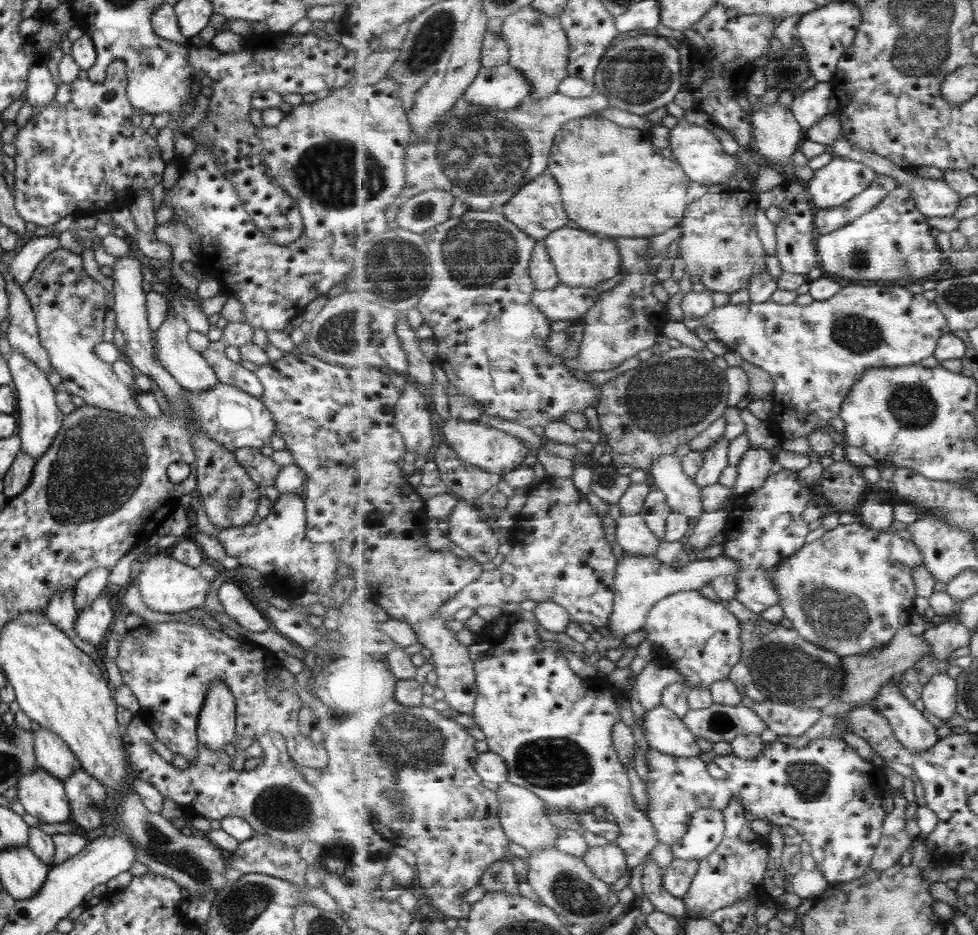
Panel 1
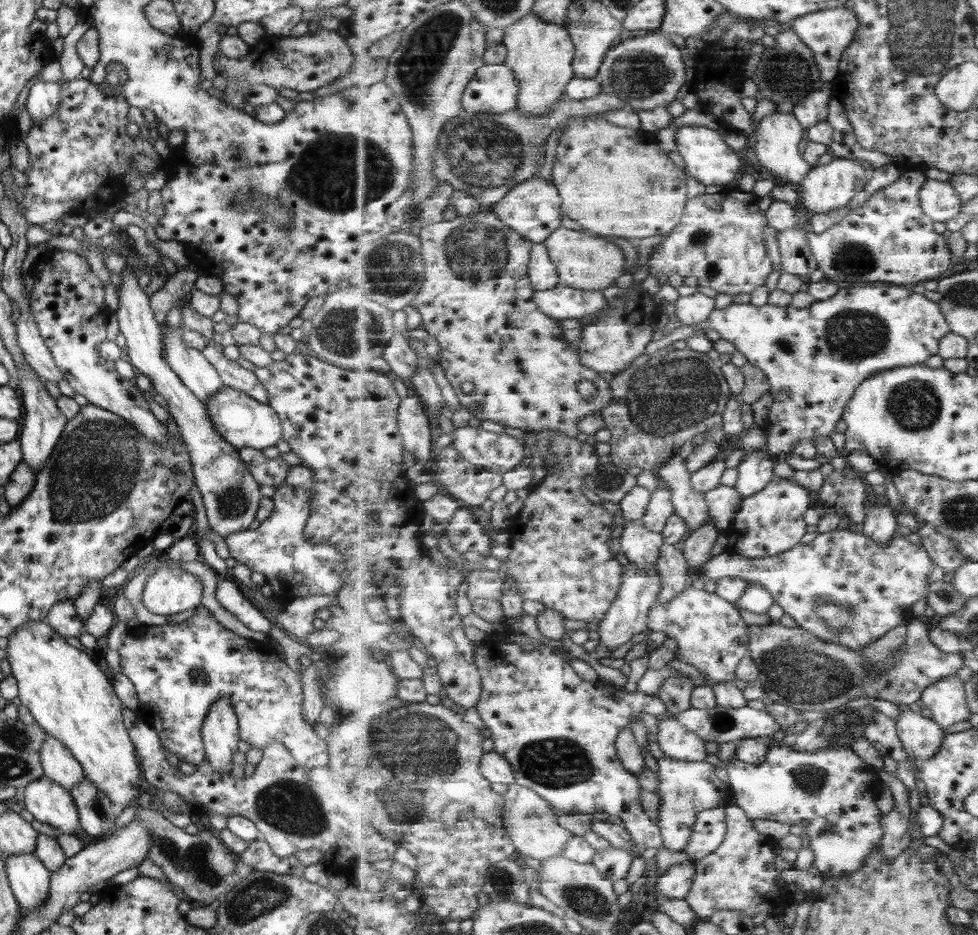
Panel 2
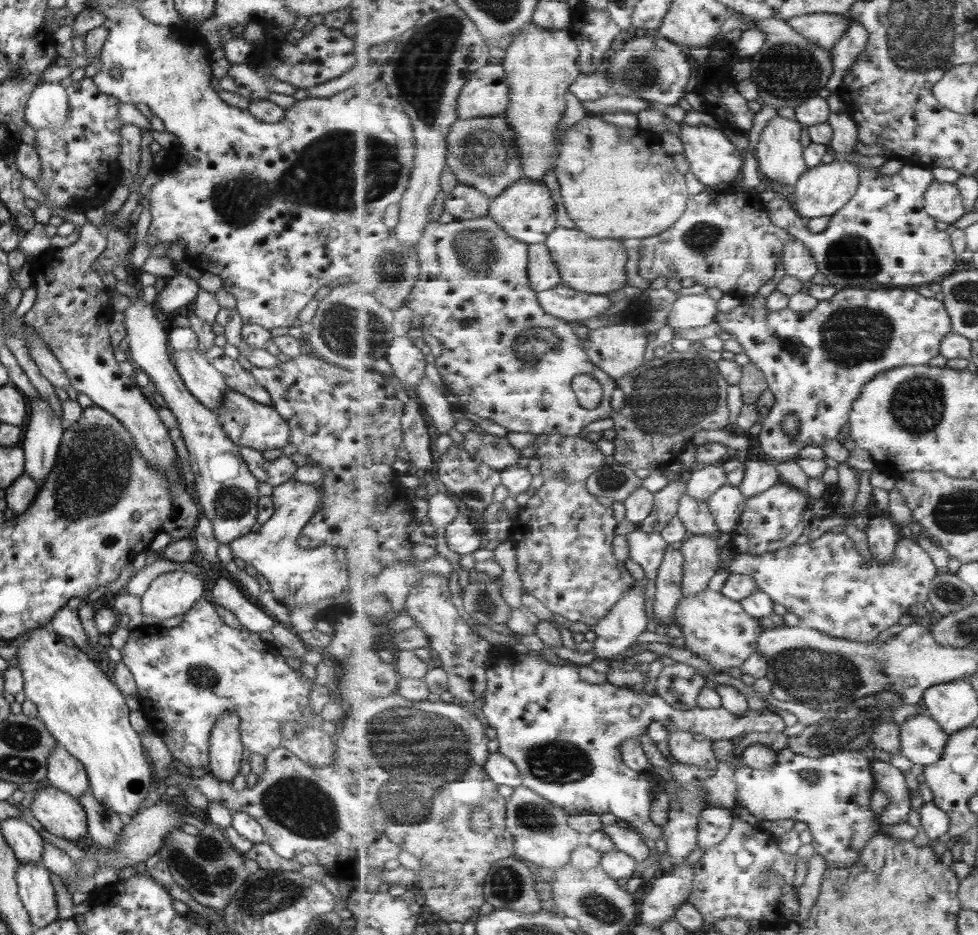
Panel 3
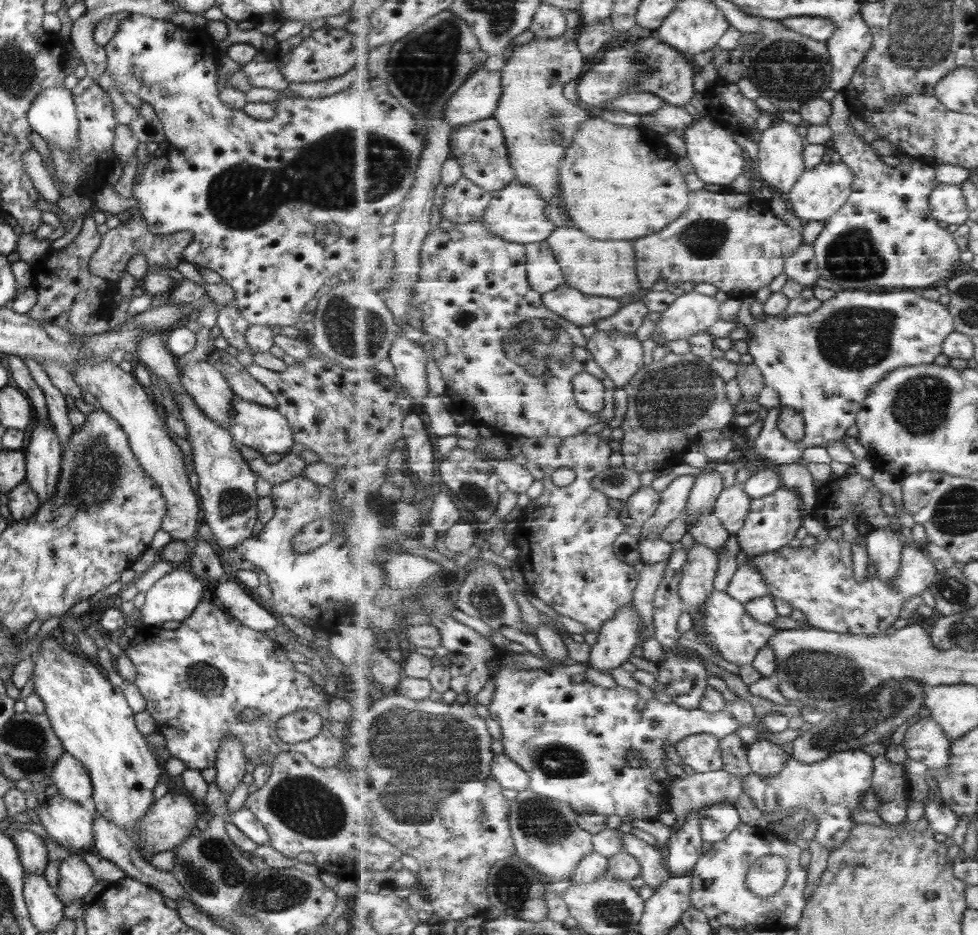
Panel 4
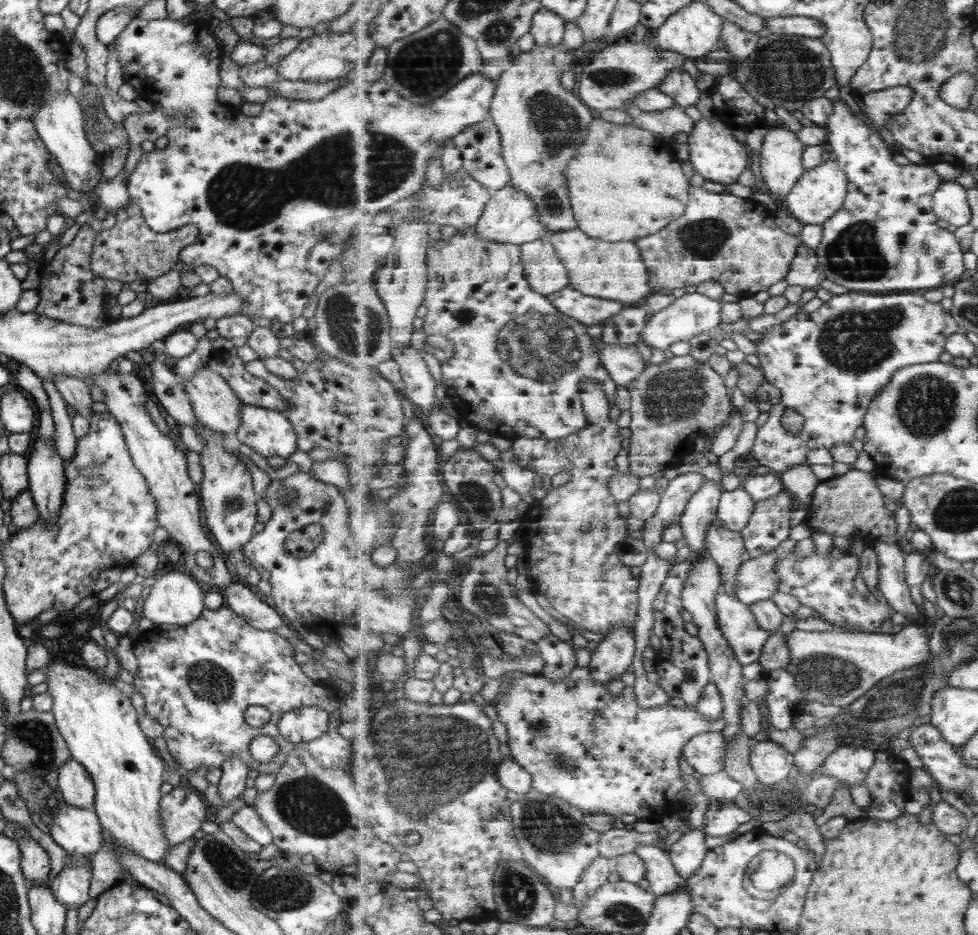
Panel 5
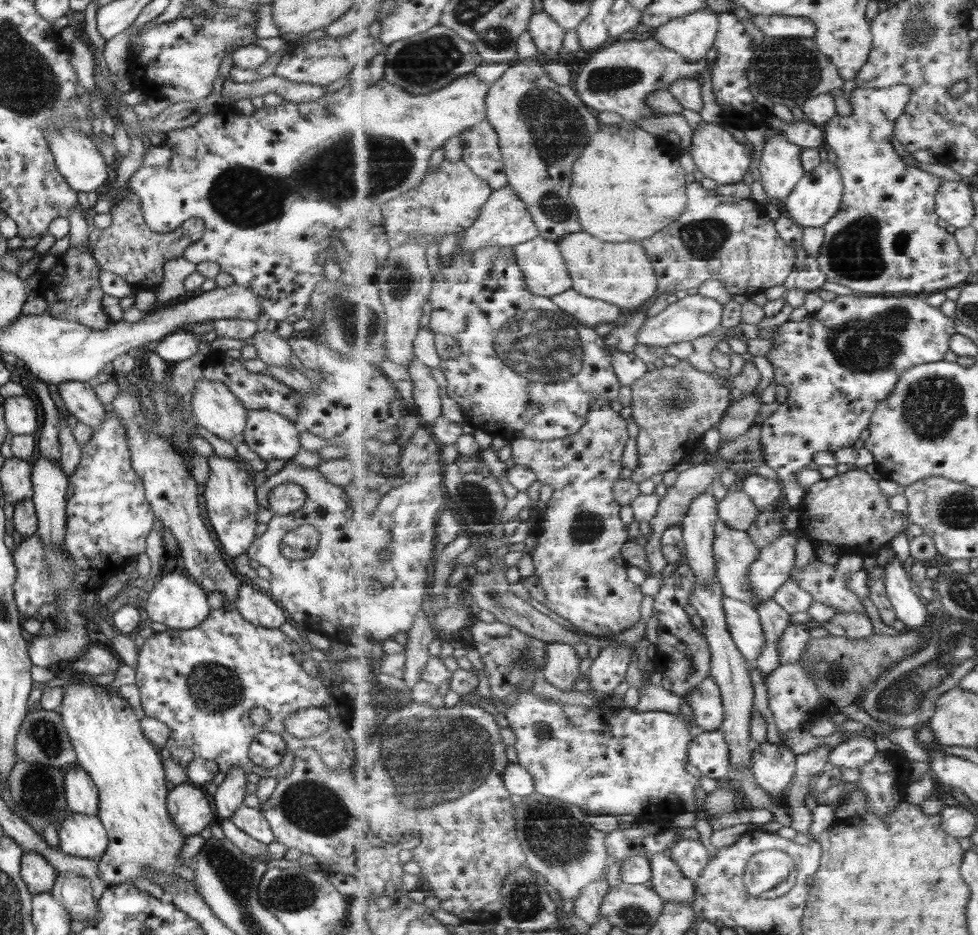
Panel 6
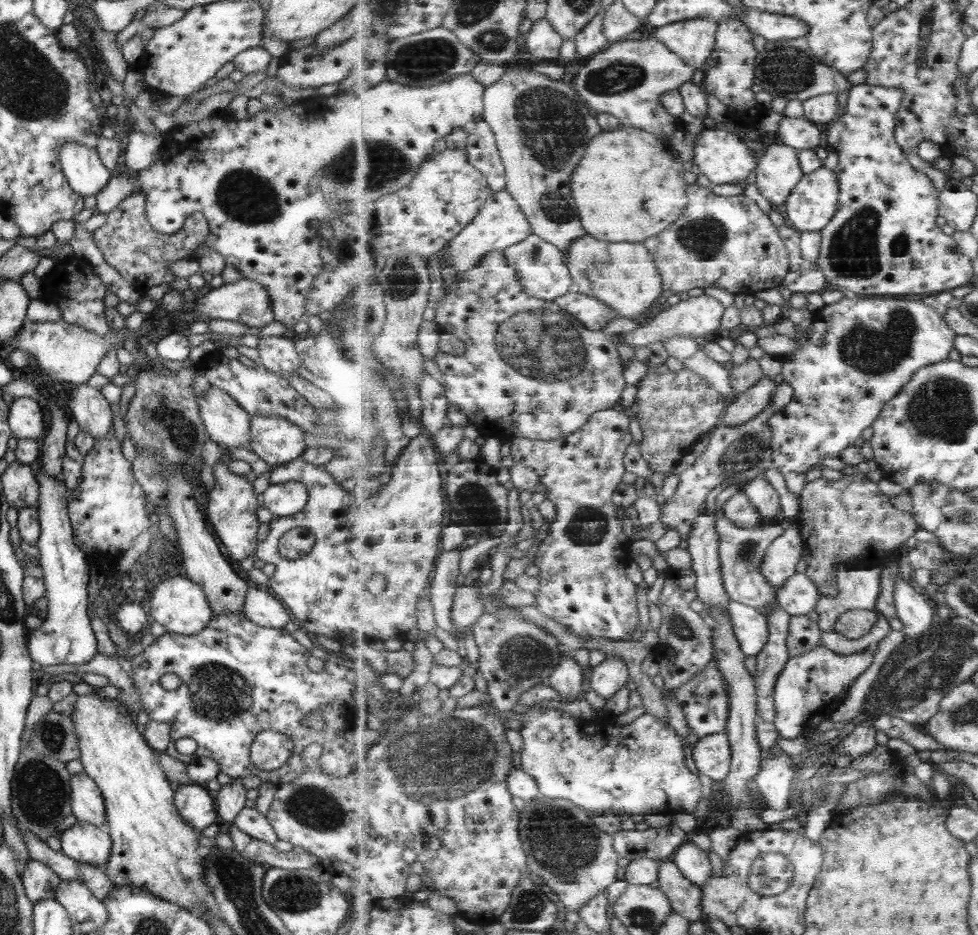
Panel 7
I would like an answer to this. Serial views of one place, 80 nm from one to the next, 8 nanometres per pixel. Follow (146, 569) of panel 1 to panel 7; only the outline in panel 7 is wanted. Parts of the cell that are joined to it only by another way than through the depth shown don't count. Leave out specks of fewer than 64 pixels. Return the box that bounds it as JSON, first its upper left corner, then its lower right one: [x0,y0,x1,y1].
[149,576,213,635]

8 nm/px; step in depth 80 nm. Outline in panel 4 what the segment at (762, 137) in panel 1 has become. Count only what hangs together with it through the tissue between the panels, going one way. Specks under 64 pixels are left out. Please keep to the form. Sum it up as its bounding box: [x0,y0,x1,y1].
[758,118,806,197]

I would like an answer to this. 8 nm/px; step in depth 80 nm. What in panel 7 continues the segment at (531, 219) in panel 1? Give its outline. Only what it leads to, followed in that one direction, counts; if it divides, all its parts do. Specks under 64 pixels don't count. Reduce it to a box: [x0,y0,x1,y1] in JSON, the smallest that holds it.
[448,190,534,273]

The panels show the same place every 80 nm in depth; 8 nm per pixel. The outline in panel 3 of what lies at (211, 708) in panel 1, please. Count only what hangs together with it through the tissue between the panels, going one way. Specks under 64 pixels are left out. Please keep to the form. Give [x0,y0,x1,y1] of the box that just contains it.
[207,711,243,783]

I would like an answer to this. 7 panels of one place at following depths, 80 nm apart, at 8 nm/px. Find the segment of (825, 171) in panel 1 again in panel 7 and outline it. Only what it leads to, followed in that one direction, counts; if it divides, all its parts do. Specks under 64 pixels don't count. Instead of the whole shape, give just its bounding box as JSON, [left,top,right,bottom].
[785,167,839,233]

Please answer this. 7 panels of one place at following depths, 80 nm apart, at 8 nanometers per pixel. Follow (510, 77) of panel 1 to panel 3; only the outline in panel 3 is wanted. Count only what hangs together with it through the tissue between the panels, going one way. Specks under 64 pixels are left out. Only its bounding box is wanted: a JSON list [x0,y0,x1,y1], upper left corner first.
[458,64,511,120]

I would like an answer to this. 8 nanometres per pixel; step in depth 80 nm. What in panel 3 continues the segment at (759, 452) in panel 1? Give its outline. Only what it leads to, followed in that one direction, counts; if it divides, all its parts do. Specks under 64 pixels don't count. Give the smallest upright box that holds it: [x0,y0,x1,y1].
[738,454,782,497]

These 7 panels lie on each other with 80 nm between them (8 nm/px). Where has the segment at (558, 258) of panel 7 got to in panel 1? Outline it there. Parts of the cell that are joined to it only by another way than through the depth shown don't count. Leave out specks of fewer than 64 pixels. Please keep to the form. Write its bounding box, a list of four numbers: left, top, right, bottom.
[530,241,561,290]

